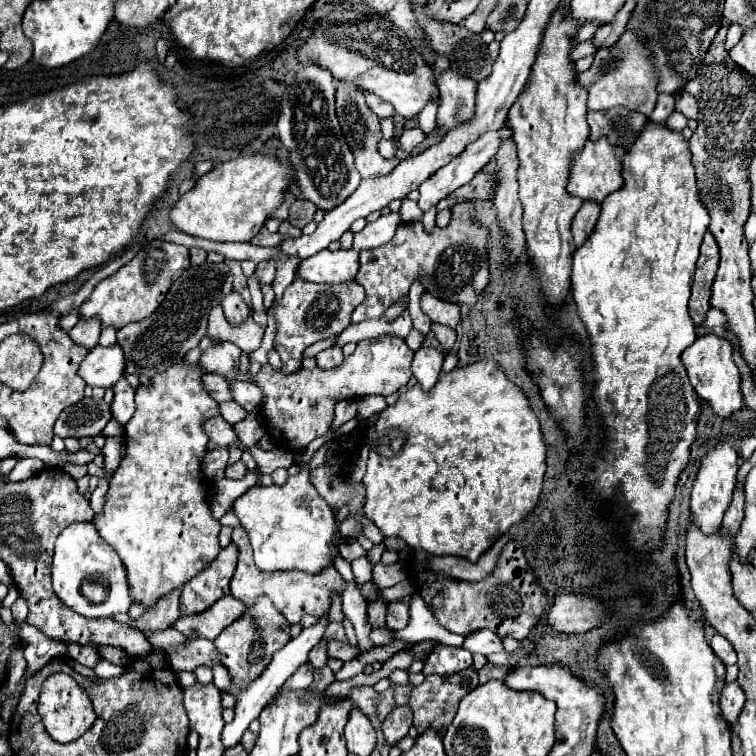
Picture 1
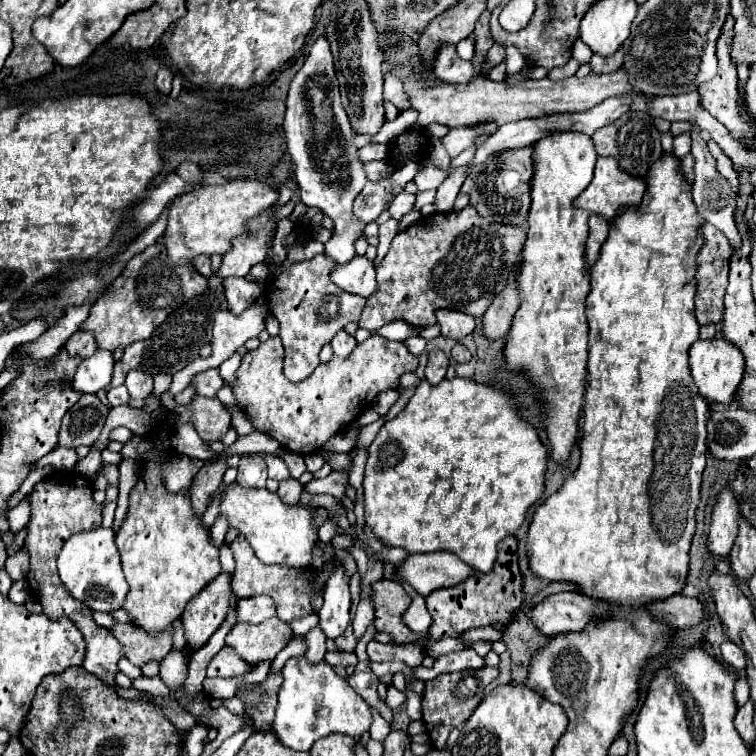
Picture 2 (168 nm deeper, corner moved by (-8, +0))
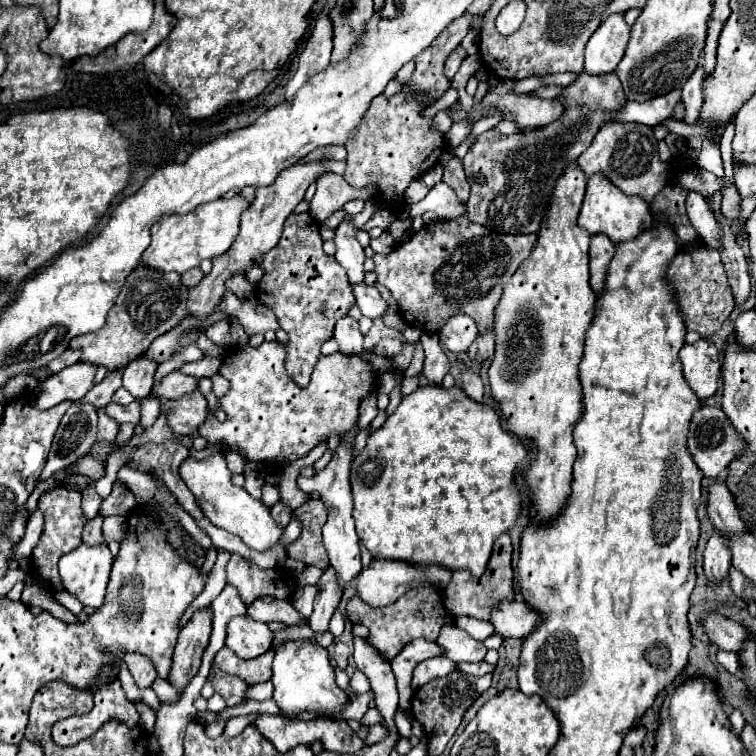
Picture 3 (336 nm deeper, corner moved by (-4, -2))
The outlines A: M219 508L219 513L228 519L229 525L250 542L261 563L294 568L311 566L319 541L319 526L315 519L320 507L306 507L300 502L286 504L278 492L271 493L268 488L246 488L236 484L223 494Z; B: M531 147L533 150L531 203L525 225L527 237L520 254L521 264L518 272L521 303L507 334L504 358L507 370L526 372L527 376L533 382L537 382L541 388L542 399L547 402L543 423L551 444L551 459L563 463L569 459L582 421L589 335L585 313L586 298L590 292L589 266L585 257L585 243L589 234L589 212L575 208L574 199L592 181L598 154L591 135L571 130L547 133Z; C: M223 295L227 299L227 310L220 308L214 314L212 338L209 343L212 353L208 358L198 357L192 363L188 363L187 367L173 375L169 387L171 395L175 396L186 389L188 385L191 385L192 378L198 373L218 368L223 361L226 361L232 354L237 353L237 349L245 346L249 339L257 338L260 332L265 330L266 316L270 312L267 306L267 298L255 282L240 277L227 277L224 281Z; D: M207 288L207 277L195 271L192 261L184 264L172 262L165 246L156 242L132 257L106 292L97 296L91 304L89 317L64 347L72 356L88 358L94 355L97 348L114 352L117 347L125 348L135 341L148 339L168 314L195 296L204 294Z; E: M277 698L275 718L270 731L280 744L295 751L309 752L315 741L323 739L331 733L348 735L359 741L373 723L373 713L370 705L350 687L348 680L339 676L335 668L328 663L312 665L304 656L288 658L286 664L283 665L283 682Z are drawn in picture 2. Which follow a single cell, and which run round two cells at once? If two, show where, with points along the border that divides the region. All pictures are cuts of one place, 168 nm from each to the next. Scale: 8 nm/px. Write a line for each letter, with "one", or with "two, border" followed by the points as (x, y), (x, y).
A: one
B: one
C: two, border (262, 293), (239, 314), (234, 314), (227, 310)
D: two, border (79, 330), (89, 330), (95, 339), (97, 347)
E: one

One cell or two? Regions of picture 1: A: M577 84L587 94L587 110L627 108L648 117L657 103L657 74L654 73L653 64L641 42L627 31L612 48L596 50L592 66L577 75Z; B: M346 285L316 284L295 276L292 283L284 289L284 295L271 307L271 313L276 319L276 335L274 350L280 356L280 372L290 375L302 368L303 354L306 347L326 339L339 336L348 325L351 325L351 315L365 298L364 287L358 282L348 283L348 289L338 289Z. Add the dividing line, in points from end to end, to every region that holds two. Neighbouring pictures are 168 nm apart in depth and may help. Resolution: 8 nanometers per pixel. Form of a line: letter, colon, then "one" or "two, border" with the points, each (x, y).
A: one
B: one

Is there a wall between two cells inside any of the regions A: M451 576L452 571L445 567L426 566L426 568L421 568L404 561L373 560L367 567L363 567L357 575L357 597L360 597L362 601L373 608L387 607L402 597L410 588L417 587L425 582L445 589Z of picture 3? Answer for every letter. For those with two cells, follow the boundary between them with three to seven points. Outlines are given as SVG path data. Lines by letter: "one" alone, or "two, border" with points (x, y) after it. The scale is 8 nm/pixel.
A: one

